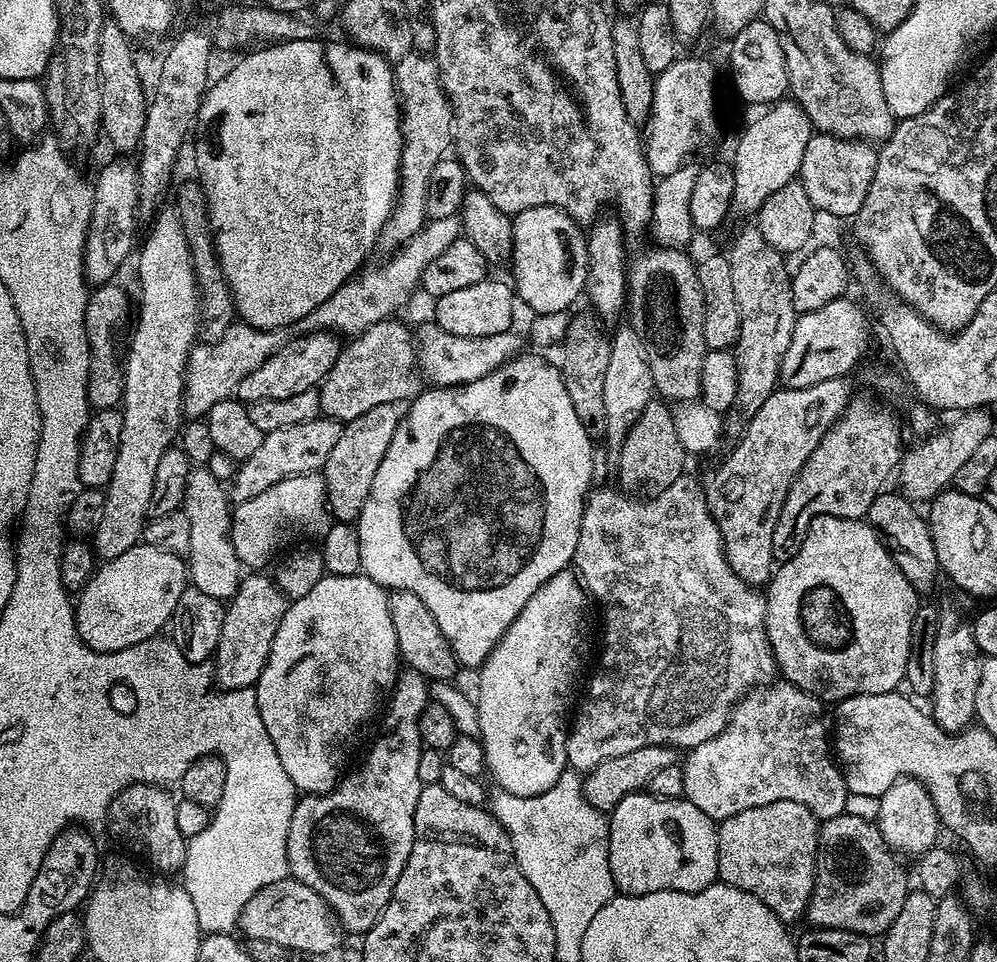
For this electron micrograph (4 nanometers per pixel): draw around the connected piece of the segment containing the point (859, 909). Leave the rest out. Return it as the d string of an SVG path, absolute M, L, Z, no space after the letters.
M847 814L823 821L816 847L814 886L806 913L809 925L850 930L869 938L883 937L894 918L898 918L910 891L908 872L899 862L897 853L888 847L873 821Z

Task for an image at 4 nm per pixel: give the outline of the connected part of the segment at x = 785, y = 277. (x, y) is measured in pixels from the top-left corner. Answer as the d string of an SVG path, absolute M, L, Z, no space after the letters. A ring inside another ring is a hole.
M749 226L742 229L733 238L732 249L727 249L726 255L740 315L740 333L734 349L738 366L734 416L740 422L747 422L778 387L782 358L786 346L790 346L790 334L794 334L798 313L792 297L790 268L784 265L785 253L774 250L774 246L762 238L759 228Z

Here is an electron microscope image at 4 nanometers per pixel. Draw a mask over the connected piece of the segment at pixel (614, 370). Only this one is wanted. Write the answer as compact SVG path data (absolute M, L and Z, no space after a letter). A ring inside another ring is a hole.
M620 326L610 336L610 362L606 365L606 379L602 382L602 403L606 406L606 426L603 439L609 457L619 457L622 442L638 420L638 414L654 399L656 387L650 370L650 362L646 362L646 354L638 334L634 334L631 326Z

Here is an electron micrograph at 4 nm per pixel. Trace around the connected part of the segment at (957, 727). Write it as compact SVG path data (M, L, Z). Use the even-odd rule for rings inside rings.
M956 608L939 609L940 617L932 643L932 691L930 715L942 731L955 734L976 720L976 699L980 677L981 653L976 651L969 617Z

